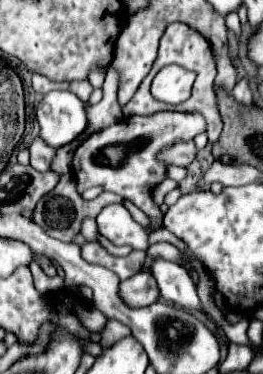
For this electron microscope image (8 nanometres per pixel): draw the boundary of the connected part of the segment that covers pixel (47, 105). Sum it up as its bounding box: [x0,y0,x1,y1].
[36,90,86,150]

